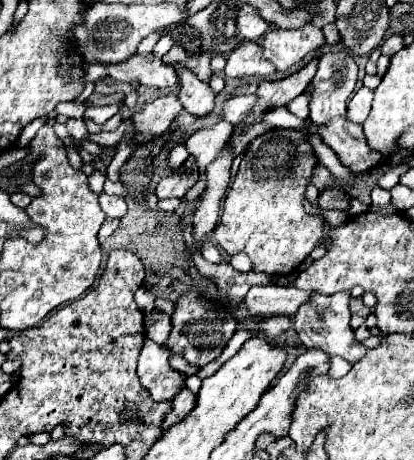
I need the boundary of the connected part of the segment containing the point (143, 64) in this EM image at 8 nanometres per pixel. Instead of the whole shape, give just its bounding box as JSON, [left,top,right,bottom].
[83,53,177,87]

